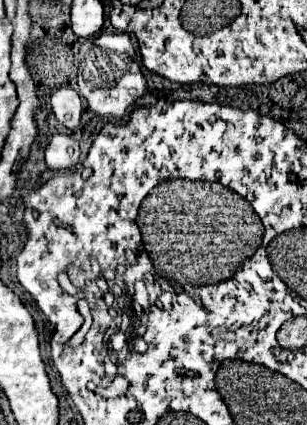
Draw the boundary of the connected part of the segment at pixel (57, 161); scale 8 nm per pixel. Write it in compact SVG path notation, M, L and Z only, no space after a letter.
M65 133L51 135L45 147L45 163L49 169L71 169L79 161L79 143Z

